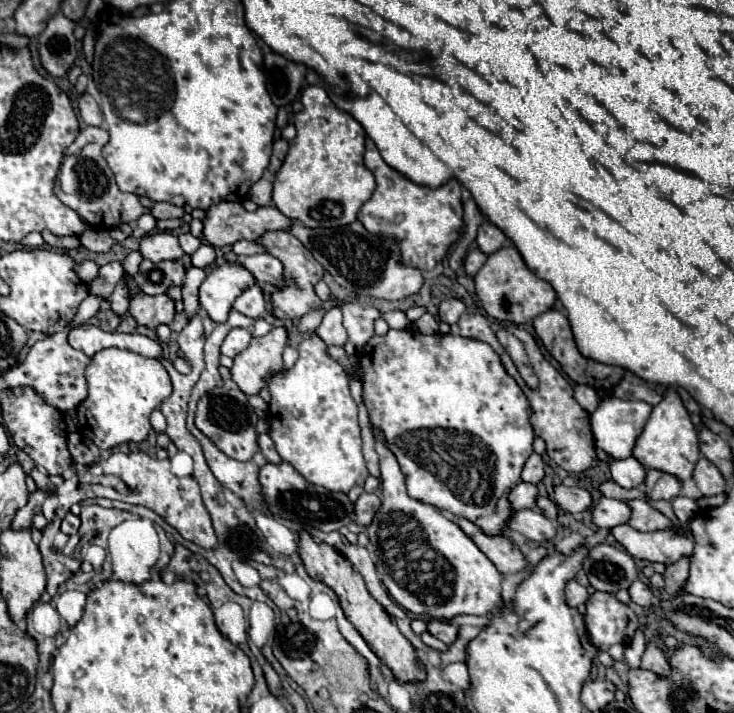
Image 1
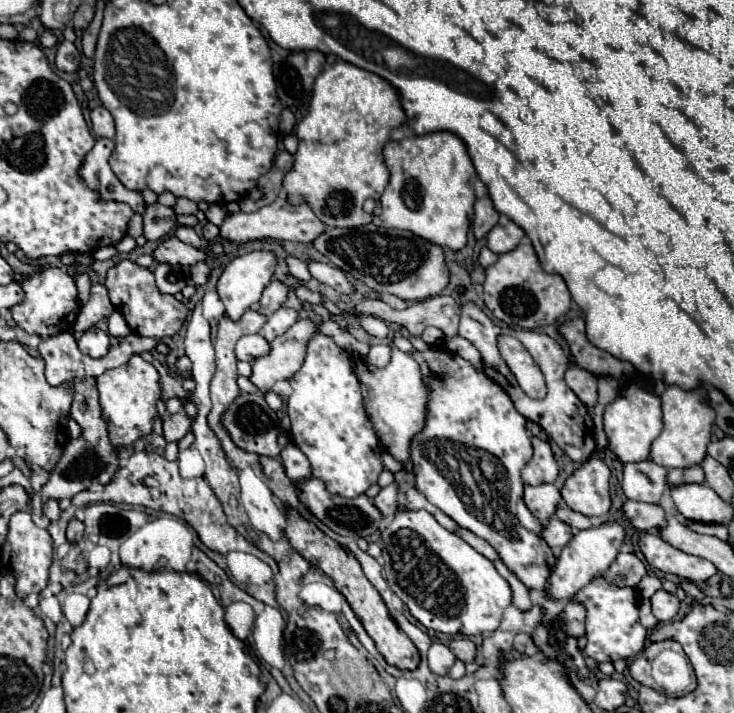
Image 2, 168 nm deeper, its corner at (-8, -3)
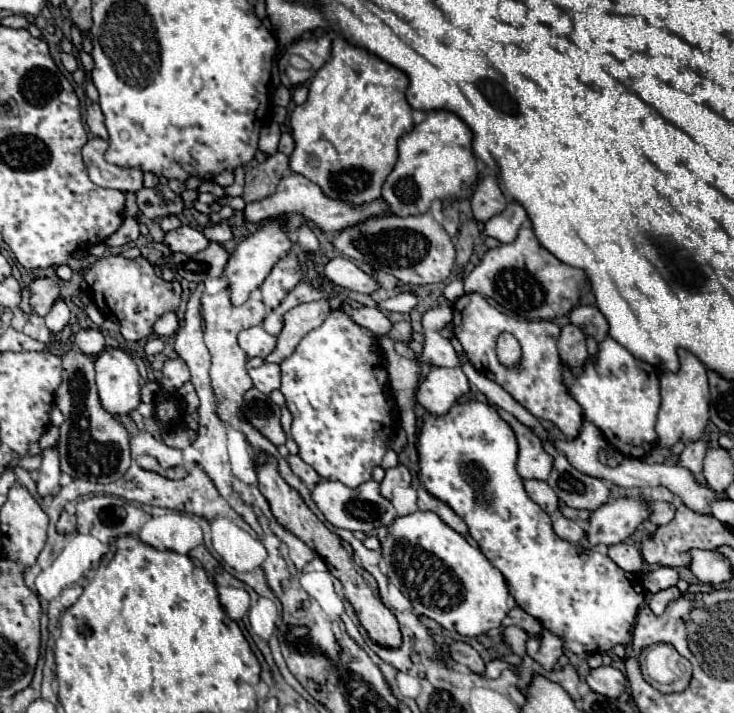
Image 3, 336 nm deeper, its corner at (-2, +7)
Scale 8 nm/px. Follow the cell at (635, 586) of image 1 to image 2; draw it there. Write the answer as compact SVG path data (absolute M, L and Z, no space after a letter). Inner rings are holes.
M659 589L653 597L651 597L651 605L653 605L653 615L657 617L657 621L661 623L667 623L667 621L673 621L673 617L679 613L681 609L681 603L675 595Z

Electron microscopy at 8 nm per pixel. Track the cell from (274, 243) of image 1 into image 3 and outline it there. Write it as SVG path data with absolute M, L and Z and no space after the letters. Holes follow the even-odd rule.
M335 257L325 263L325 279L333 281L335 285L347 291L359 291L359 293L373 293L379 287L373 277L363 273L345 257Z

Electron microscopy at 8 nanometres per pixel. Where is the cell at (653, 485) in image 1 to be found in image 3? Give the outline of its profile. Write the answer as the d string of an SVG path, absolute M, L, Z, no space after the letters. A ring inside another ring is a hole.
M699 439L699 441L693 441L693 443L687 443L685 449L681 451L679 455L679 465L693 471L695 475L699 475L703 471L703 457L705 457L705 451L707 451L707 443L705 439Z

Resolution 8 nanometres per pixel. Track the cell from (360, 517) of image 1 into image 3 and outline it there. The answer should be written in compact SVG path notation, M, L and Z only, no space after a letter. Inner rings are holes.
M397 465L397 467L391 467L385 471L385 477L383 481L379 483L379 489L381 489L381 495L385 499L391 499L391 491L393 487L401 485L401 487L407 487L411 483L411 473L405 465Z

